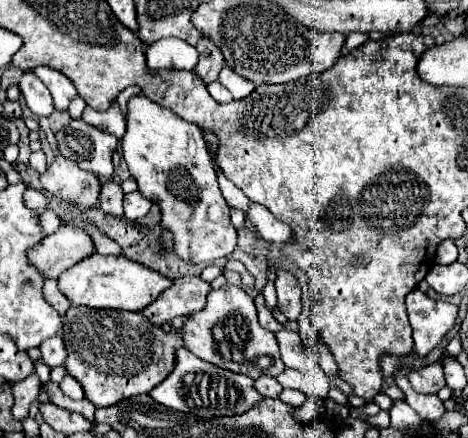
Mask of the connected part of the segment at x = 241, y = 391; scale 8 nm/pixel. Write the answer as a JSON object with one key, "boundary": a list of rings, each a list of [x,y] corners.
{"boundary":[[[179,348],[175,352],[173,374],[169,374],[165,382],[155,386],[149,392],[149,396],[167,408],[173,408],[173,410],[179,410],[185,414],[203,416],[203,418],[243,414],[261,400],[261,394],[253,388],[251,378],[247,378],[243,374],[233,374],[229,370],[221,370],[221,368],[193,356],[185,348]]]}

